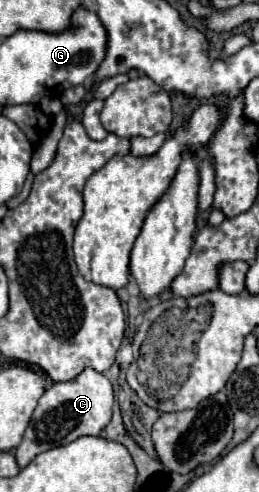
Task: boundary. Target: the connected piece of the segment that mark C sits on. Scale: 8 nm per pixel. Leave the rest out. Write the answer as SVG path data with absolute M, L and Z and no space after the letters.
M86 368L74 380L52 384L42 394L32 414L30 426L20 446L16 448L16 460L20 468L28 466L38 454L70 444L80 436L98 436L112 418L112 404L114 404L114 394L112 394L110 380L92 368Z

